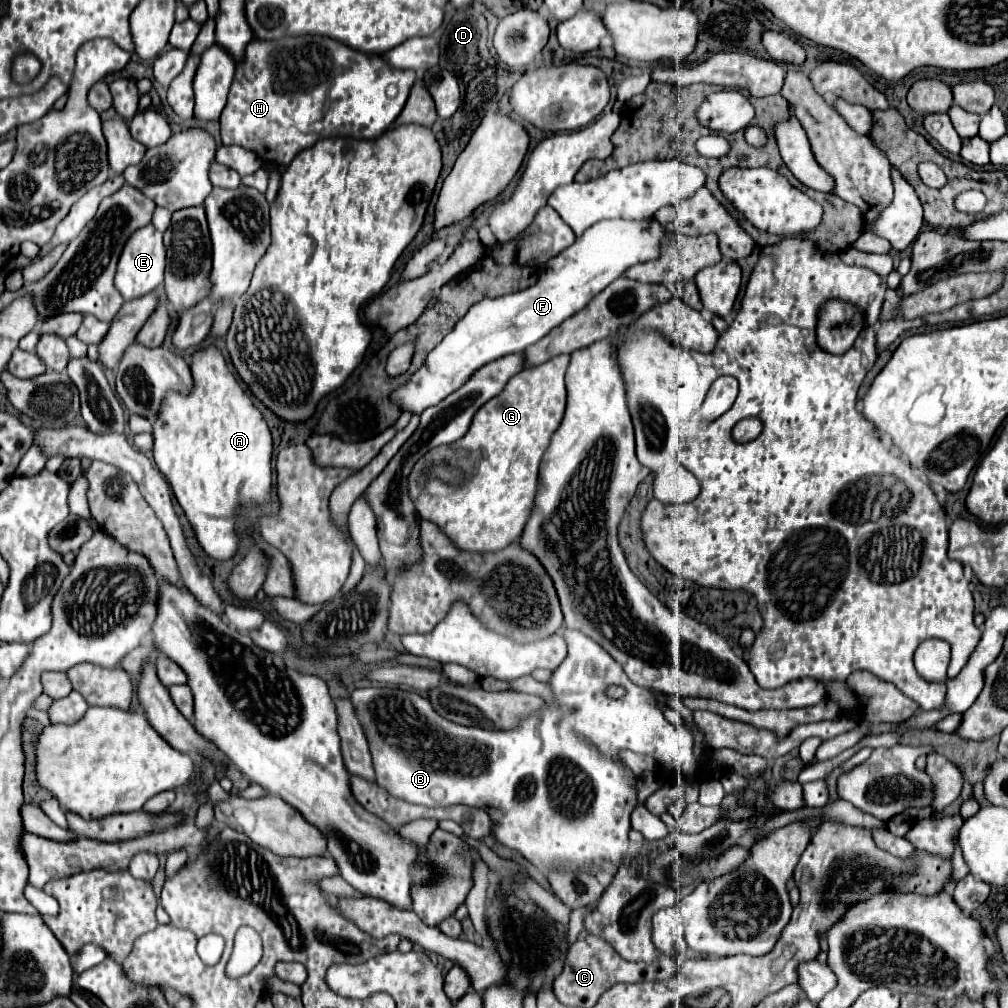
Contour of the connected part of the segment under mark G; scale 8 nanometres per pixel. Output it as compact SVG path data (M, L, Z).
M558 355L542 365L526 367L510 379L500 395L480 407L472 419L472 427L456 443L458 447L474 451L480 459L480 467L472 479L450 495L418 497L418 467L426 467L428 461L422 457L422 461L414 465L412 475L408 477L408 487L420 519L438 523L456 547L480 553L500 551L520 537L536 495L540 459L564 417L564 373L568 363L568 355Z

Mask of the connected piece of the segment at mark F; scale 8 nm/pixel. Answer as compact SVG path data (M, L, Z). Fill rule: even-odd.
M656 217L640 221L612 219L588 227L588 231L576 237L570 247L540 267L540 281L532 287L496 299L482 299L472 305L454 329L428 353L424 365L408 379L408 383L392 391L392 403L412 415L420 415L426 407L440 403L444 397L460 389L482 365L510 353L522 353L526 347L538 343L548 331L578 313L628 267L658 259L664 247L672 243L674 233L674 225L662 225Z

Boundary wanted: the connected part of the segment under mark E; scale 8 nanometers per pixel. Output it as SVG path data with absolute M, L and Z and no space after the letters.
M150 223L148 227L142 227L142 231L134 231L124 245L124 251L120 255L118 271L116 271L116 289L122 293L126 301L142 297L156 287L162 285L164 281L164 267L166 267L166 251L162 245L162 233L154 229Z

